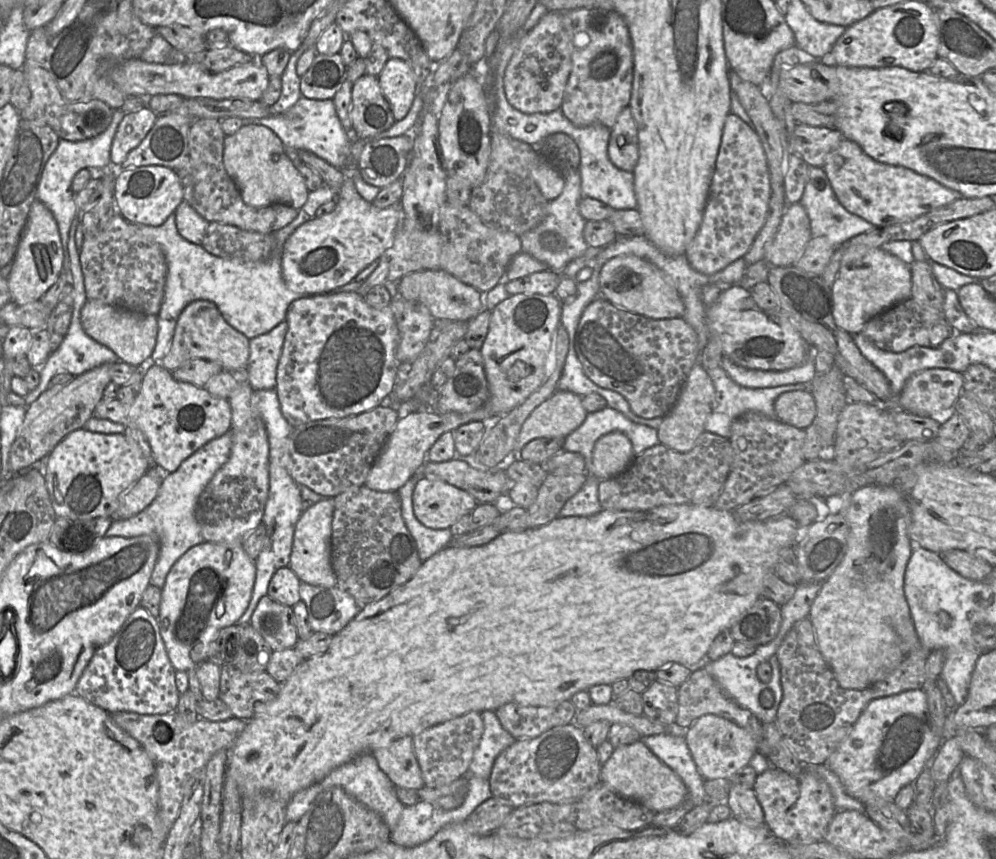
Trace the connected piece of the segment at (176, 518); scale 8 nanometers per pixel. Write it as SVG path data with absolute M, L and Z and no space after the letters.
M230 430L210 440L194 454L185 459L172 473L165 473L154 501L137 515L113 520L105 536L126 538L151 535L158 539L160 551L150 578L150 585L163 588L172 566L191 547L204 542L201 527L197 520L198 502L206 486L216 472L227 462L232 447Z

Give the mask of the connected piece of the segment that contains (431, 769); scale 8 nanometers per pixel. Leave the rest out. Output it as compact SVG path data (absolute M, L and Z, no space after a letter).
M472 711L459 717L431 726L413 736L413 747L418 760L424 786L440 788L462 776L467 776L475 749L483 735L481 712Z

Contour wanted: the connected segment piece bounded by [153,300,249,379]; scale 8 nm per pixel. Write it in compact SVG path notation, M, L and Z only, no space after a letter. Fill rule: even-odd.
M208 300L192 301L182 310L182 312L180 313L180 315L177 319L177 322L176 322L175 331L174 331L172 341L171 341L170 346L167 349L163 359L161 361L153 361L153 362L158 362L165 369L173 372L176 368L181 366L186 361L191 360L191 359L195 359L195 358L200 358L200 359L205 359L205 360L210 360L210 361L216 362L221 366L222 370L229 371L229 372L236 374L239 379L245 379L245 370L246 370L246 366L247 366L247 362L248 362L248 358L249 358L249 339L245 335L243 335L242 333L240 333L239 331L234 329L232 326L230 326L222 317L217 306L213 302L208 301Z

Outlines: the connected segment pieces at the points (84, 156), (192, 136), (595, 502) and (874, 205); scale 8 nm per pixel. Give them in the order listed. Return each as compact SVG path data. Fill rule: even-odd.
M115 109L109 126L96 137L77 142L60 139L56 150L48 159L43 170L37 190L37 199L52 212L57 222L63 248L63 272L69 272L69 231L72 222L78 216L78 209L74 200L75 193L71 189L72 180L75 174L83 168L105 168L111 163L110 150L112 141L124 115L124 111Z
M198 119L191 123L188 133L188 148L192 167L191 183L184 188L184 201L208 222L236 226L242 230L273 233L293 221L299 210L284 203L252 207L242 199L234 180L228 175L223 163L225 134L221 120Z
M588 475L582 488L566 501L558 515L590 516L603 510L598 497L599 481L593 475Z
M842 139L837 148L826 157L823 168L843 207L875 227L916 219L962 197L959 192L909 168L874 160L857 143L847 139ZM836 155L845 159L841 168L835 165Z

